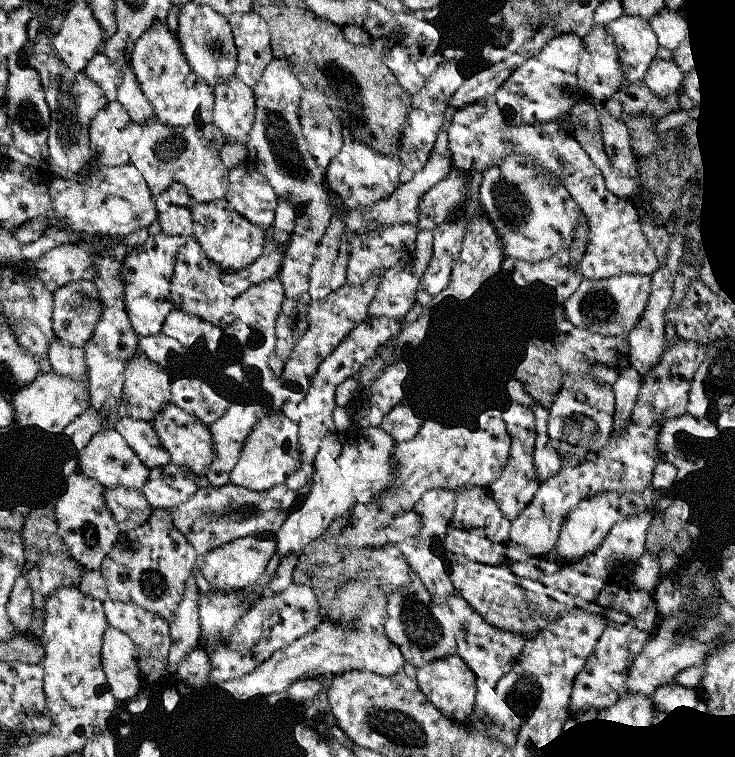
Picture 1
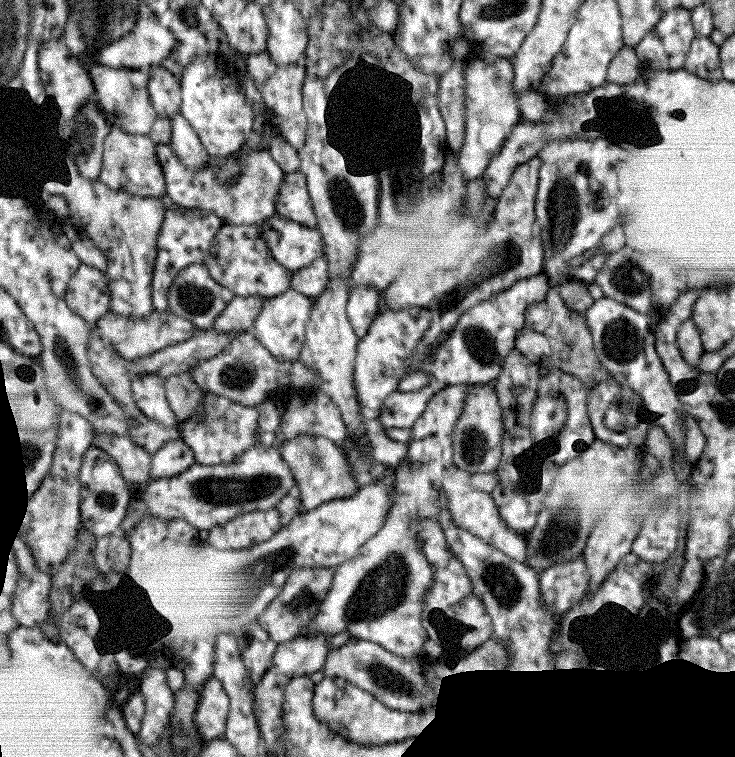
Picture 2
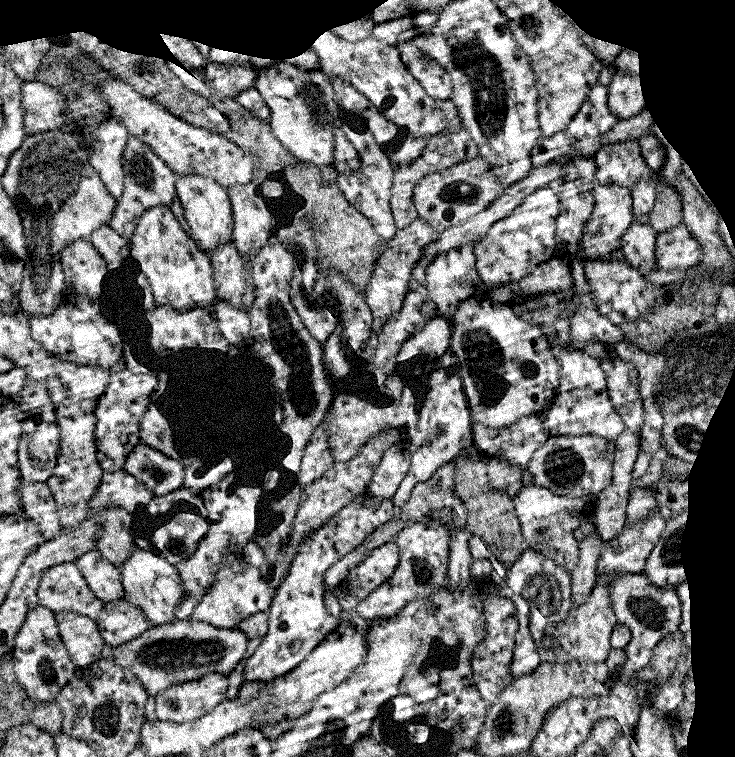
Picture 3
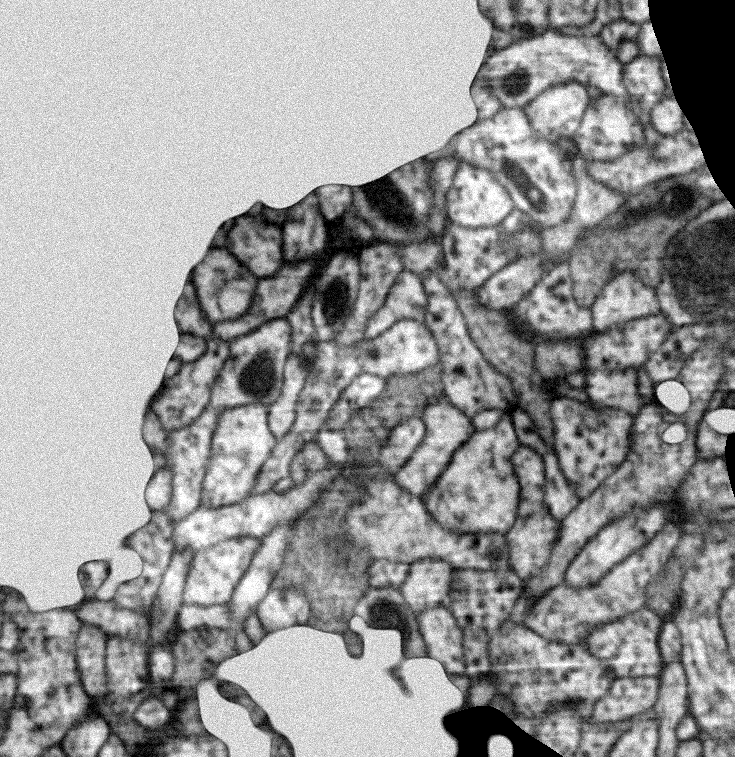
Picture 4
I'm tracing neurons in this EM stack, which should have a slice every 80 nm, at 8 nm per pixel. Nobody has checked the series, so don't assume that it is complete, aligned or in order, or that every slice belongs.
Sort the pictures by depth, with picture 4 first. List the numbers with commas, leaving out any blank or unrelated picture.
4, 1, 3, 2

